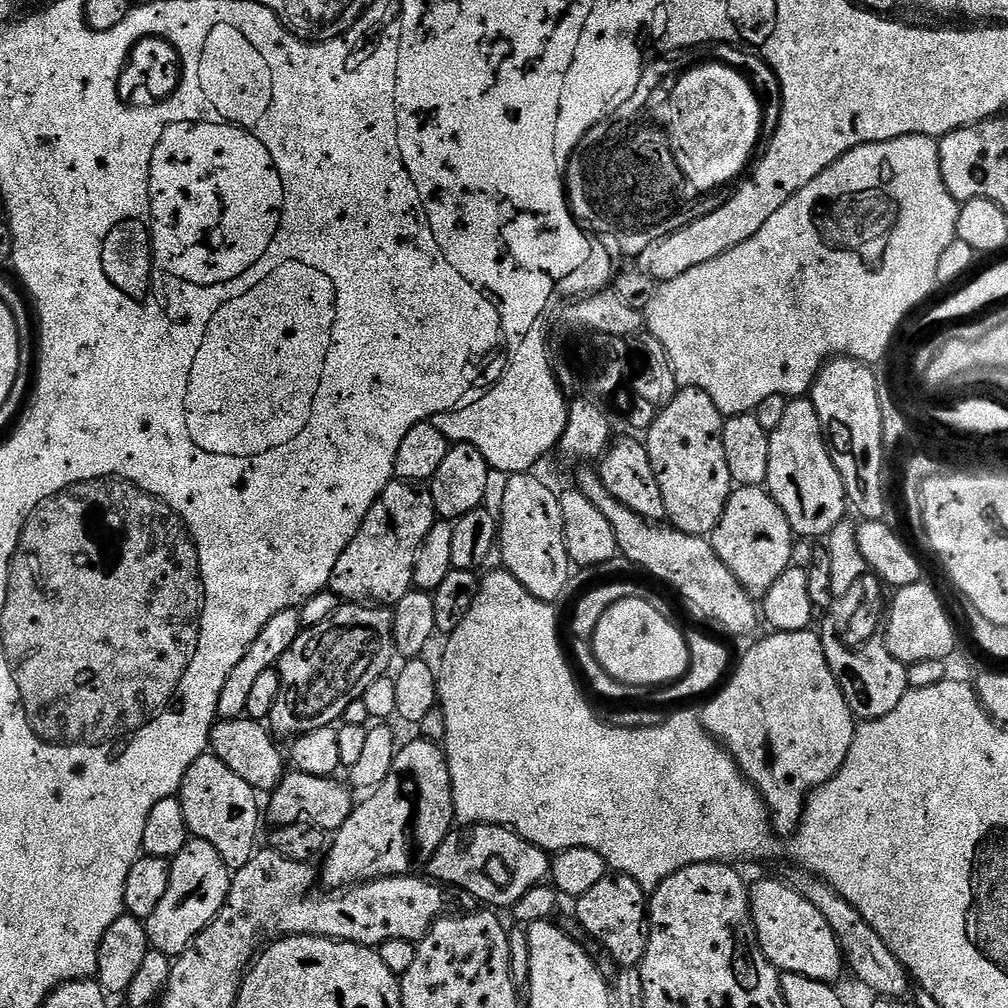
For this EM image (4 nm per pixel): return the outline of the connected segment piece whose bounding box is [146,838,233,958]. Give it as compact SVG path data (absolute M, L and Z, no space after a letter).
M189 839L177 856L173 856L170 870L170 886L162 897L162 903L156 907L154 914L146 921L148 929L148 943L155 951L175 958L184 953L210 926L216 921L216 915L228 897L232 885L233 873L222 862L218 850L210 846L205 840Z

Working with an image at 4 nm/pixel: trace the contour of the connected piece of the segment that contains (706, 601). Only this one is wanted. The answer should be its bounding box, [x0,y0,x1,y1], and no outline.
[578,466,758,636]

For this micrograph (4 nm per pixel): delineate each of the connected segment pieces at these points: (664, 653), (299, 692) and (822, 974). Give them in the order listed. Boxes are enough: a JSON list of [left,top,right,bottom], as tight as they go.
[[590,595,688,690],[267,602,396,738],[748,880,846,984]]

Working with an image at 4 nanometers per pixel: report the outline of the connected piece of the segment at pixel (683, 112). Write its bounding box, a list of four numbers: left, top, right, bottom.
[673,63,762,194]

